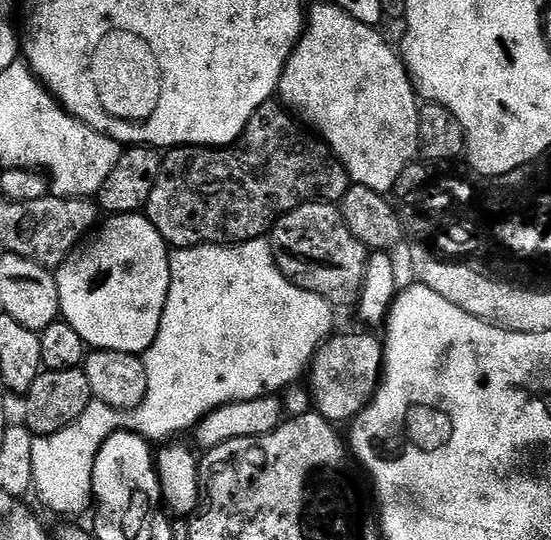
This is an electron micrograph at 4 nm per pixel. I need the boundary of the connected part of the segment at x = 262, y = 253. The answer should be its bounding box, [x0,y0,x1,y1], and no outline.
[31,238,335,515]

